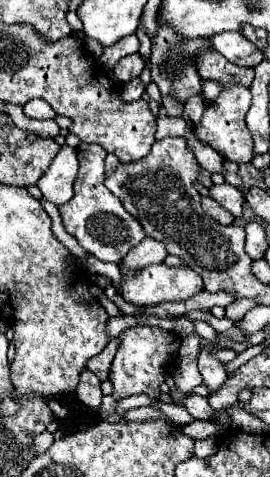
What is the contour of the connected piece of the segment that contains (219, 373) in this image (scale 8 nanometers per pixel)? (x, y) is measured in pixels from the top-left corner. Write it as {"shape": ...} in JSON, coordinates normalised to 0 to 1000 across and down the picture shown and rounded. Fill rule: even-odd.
{"shape":[[[767,732],[744,736],[730,757],[737,757],[737,778],[752,786],[752,807],[767,807],[774,824],[796,824],[841,799],[833,765],[811,753],[796,753]]]}

